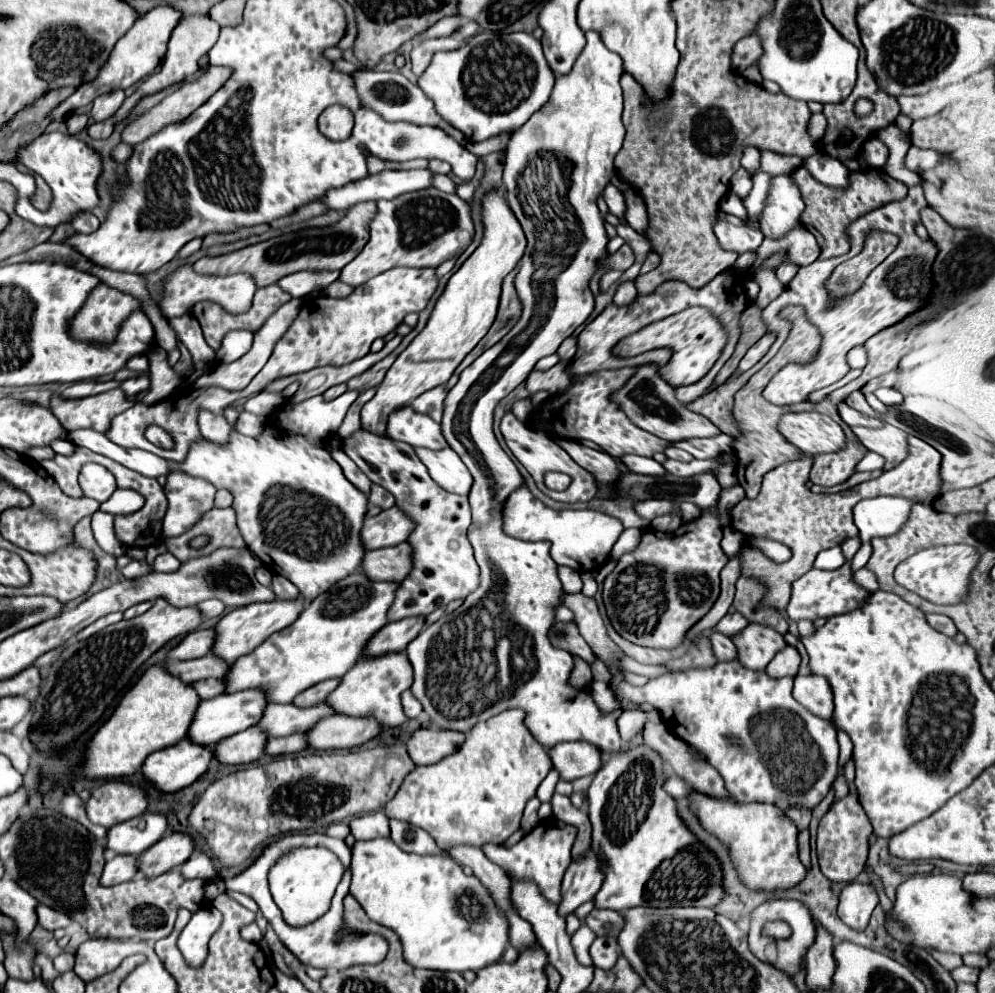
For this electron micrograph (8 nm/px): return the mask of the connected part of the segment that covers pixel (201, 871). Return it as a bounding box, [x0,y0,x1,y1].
[179,853,215,881]

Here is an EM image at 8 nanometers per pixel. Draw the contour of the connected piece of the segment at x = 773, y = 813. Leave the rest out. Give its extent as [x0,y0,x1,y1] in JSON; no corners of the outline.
[687,791,805,891]

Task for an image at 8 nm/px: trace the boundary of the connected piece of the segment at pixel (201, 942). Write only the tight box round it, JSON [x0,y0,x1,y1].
[179,907,221,967]

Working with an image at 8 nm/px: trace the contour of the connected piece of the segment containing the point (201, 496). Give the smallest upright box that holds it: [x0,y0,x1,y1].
[163,473,217,537]

